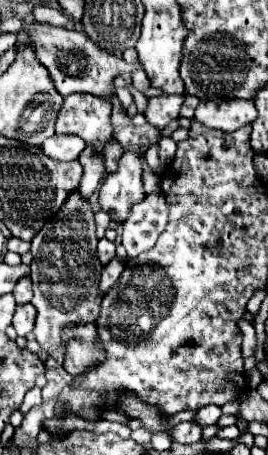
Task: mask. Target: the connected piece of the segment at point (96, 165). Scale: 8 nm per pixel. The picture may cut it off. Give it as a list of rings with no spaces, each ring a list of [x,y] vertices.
[[[84,149],[80,155],[80,163],[84,165],[84,175],[80,181],[80,193],[82,193],[82,197],[90,197],[102,181],[104,155],[102,155],[102,151],[98,151],[98,155],[94,155],[94,151]]]

